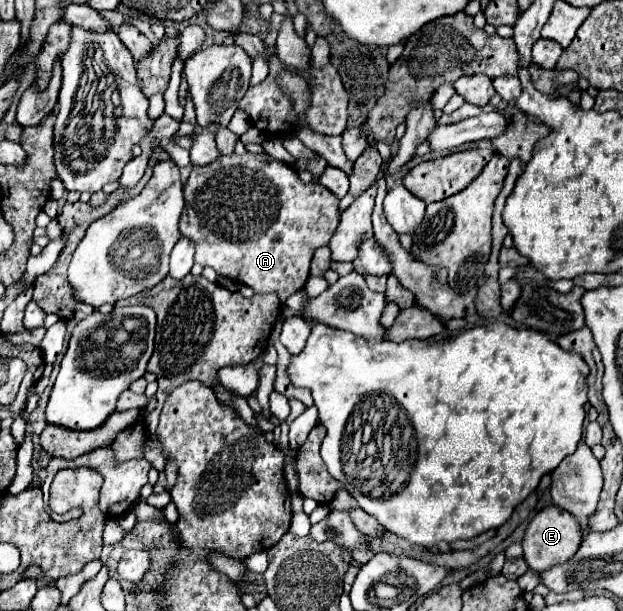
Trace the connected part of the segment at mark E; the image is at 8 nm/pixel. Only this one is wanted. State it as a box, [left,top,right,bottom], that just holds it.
[522,505,582,571]

